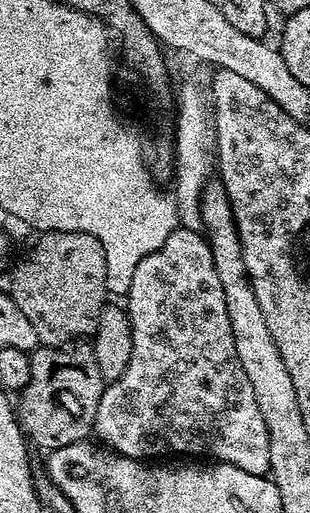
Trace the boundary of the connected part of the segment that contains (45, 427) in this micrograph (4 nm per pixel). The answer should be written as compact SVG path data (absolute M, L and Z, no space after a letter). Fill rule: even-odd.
M37 345L30 354L30 384L26 384L26 388L19 395L20 402L18 398L20 425L31 445L33 447L41 446L44 452L51 452L58 448L66 448L66 444L85 441L93 433L98 412L98 400L102 400L105 385L102 372L98 372L98 360L94 360L91 345Z

